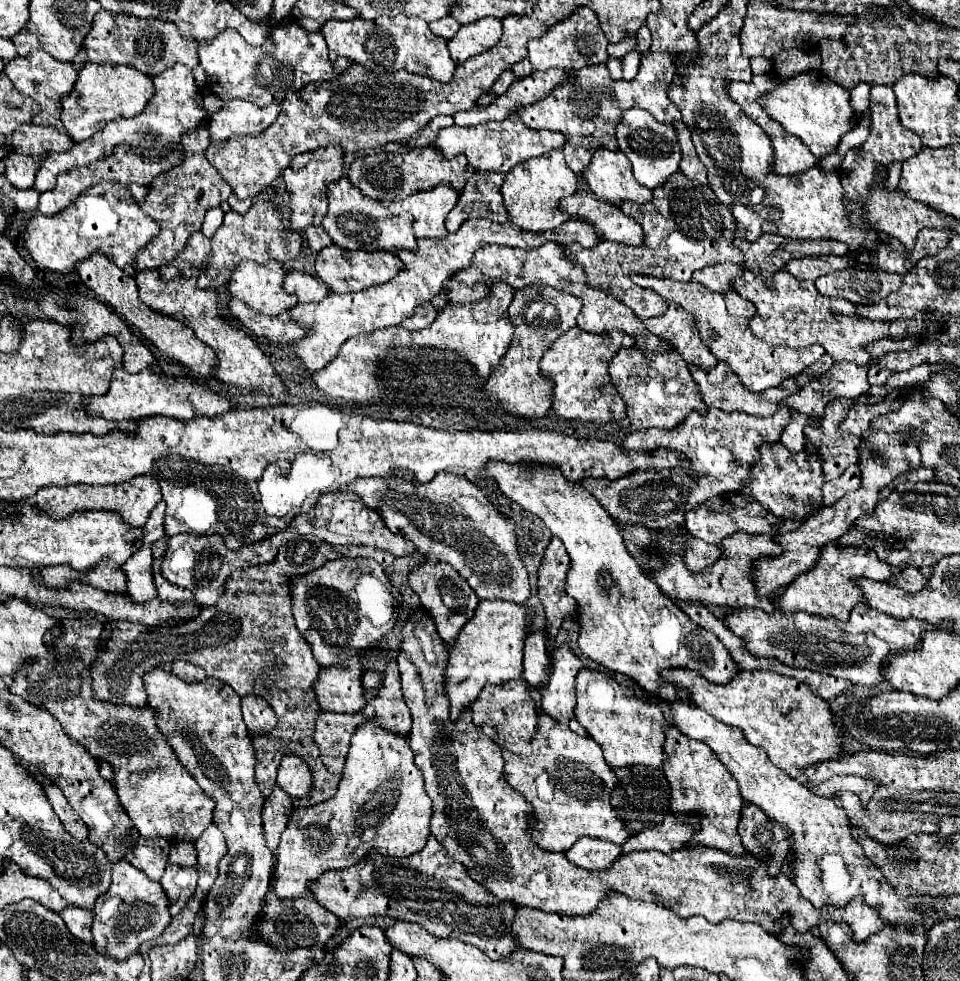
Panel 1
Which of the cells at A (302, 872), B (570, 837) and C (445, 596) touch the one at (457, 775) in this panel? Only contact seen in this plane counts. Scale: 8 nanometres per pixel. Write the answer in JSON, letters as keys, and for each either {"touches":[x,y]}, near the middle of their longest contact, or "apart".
{"A":{"touches":[424,783]},"B":{"touches":[529,805]},"C":{"touches":[435,627]}}

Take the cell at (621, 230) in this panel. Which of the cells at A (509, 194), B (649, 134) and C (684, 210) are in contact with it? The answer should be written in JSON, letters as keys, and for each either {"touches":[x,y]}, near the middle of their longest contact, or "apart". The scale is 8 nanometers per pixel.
{"A":{"touches":[560,209]},"B":"apart","C":{"touches":[637,223]}}

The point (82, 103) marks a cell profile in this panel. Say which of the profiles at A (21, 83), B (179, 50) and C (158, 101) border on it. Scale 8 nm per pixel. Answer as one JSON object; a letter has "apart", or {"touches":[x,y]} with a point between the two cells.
{"A":{"touches":[62,98]},"B":{"touches":[121,64]},"C":{"touches":[121,116]}}

